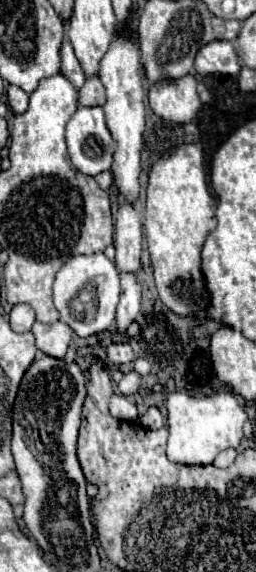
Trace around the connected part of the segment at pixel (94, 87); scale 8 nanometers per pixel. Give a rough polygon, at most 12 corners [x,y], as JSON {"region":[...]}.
{"region":[[99,79],[81,87],[83,107],[103,107],[105,87]]}

